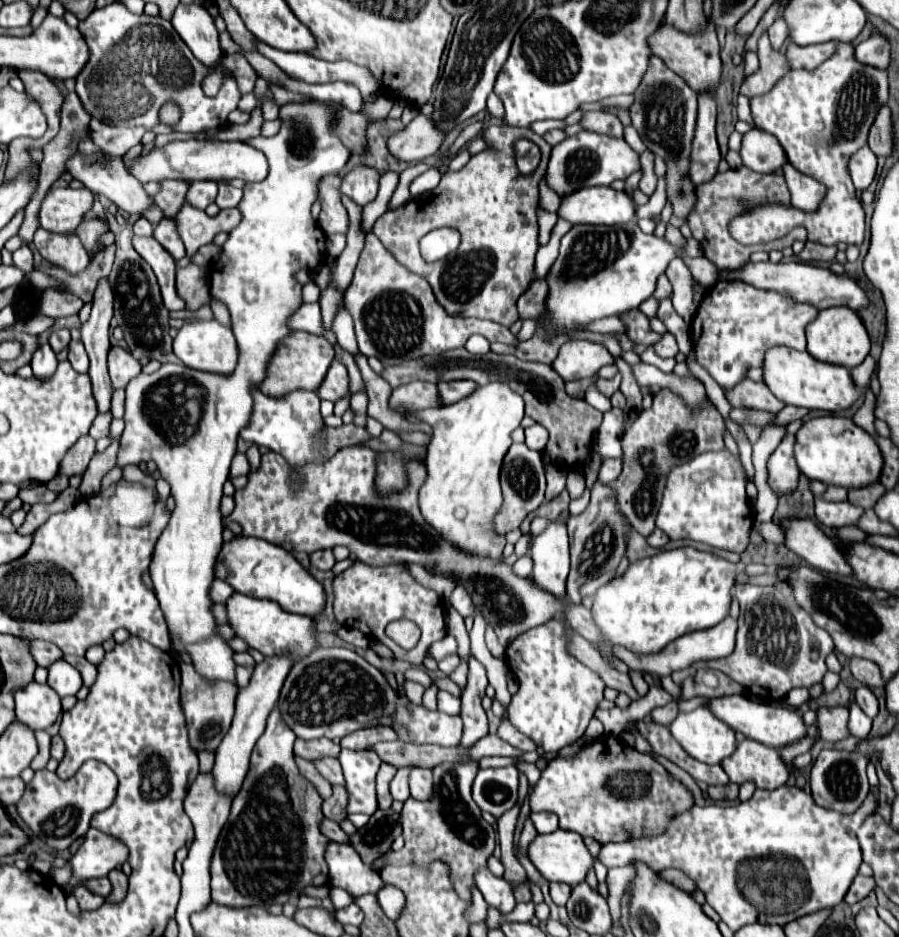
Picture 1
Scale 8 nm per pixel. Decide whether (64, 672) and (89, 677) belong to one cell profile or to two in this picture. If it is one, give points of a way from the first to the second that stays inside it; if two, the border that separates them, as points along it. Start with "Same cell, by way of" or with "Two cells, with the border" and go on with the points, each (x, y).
Two cells, with the border (65, 660), (69, 662), (69, 664), (72, 664), (81, 673), (84, 685)

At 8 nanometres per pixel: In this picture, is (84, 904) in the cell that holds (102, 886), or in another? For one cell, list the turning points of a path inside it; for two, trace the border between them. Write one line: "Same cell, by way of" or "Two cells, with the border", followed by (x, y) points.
Two cells, with the border (81, 885), (85, 888), (88, 888), (91, 892), (101, 895), (102, 897), (105, 897)

